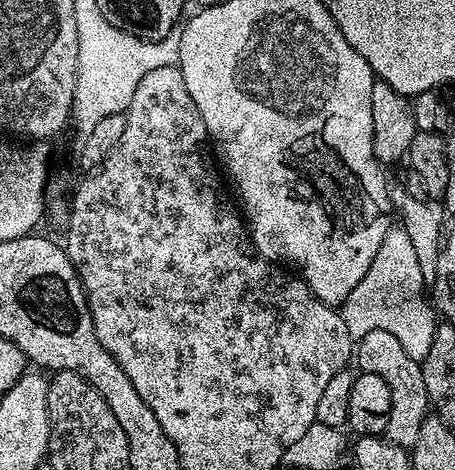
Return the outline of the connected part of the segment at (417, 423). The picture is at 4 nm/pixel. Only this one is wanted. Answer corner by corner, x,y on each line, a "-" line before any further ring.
371,330
363,334
355,344
355,364
362,372
379,374
383,382
391,389
391,418
387,418
387,430
384,439
395,446
412,450
419,438
419,430
423,426
431,405
427,398
427,386
423,386
423,374
418,361
407,354
401,340
395,338
387,330

